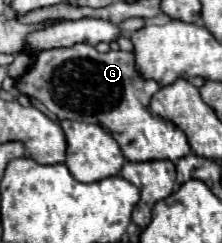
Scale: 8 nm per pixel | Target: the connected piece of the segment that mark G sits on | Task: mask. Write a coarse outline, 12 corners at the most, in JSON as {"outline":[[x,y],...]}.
{"outline":[[40,51],[20,95],[110,131],[128,161],[190,153],[132,53]]}

